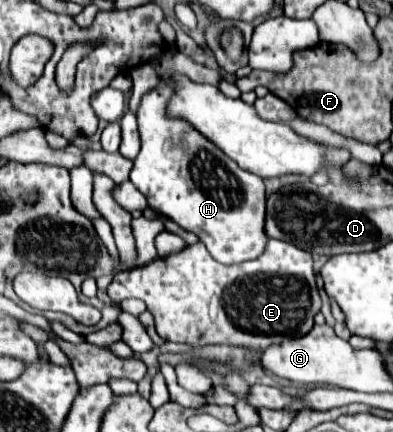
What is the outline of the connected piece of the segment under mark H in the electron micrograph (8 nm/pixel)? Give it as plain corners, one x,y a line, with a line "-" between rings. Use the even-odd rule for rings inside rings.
159,84
155,90
143,96
143,102
137,110
141,150
131,170
131,182
147,198
149,208
157,210
165,218
171,218
181,228
197,234
197,238
207,246
209,254
217,262
241,264
247,260
255,260
259,254
265,252
265,242
269,240
265,234
265,184
263,180
253,172
241,170
237,162
225,156
217,146
213,146
205,136
201,136
187,122
171,120
165,112
169,96
171,96
171,88
163,84

